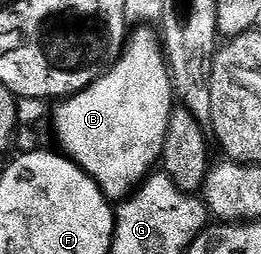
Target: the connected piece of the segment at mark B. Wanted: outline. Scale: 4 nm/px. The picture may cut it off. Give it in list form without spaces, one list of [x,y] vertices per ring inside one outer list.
[[[140,25],[140,27],[131,32],[129,34],[125,44],[124,50],[119,59],[116,60],[115,63],[112,64],[111,67],[108,68],[104,74],[99,75],[99,77],[90,84],[90,86],[84,90],[78,92],[76,95],[70,95],[67,99],[63,100],[59,104],[60,107],[55,108],[54,111],[54,119],[56,115],[56,139],[60,142],[59,150],[63,152],[63,154],[67,155],[72,162],[77,163],[83,171],[91,175],[92,180],[96,183],[99,183],[100,188],[104,190],[104,194],[108,196],[109,200],[112,201],[123,201],[128,198],[129,195],[132,194],[133,191],[136,190],[138,184],[153,170],[152,167],[161,162],[163,153],[164,153],[164,138],[166,137],[166,129],[170,125],[170,117],[172,116],[174,110],[174,88],[172,85],[172,72],[168,70],[168,61],[164,54],[164,49],[162,46],[162,39],[159,34],[156,35],[151,31],[151,26],[148,25]]]

